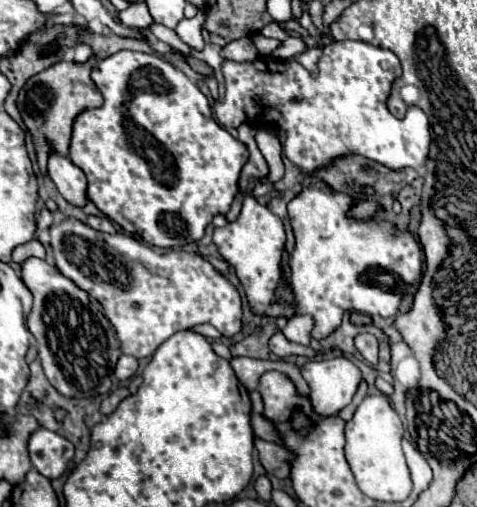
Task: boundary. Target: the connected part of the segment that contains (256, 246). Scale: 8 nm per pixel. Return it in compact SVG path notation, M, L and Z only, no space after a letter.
M245 196L241 214L235 222L229 222L223 228L215 228L213 242L219 254L235 268L239 282L245 288L247 302L251 312L257 316L285 316L289 318L295 312L295 302L277 304L275 290L281 280L281 254L285 248L285 228L279 216L271 214L267 206L261 206L253 196Z

